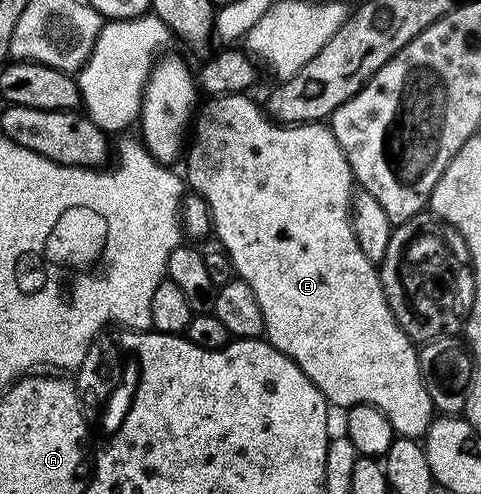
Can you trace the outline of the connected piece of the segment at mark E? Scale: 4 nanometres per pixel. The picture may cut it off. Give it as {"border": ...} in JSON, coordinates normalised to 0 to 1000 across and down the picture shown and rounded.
{"border":[[[484,188],[480,192],[443,192],[430,202],[432,211],[414,219],[412,231],[403,241],[403,255],[395,265],[395,287],[387,298],[387,322],[391,314],[391,362],[387,354],[387,370],[393,381],[405,393],[418,395],[432,411],[432,421],[441,433],[441,468],[445,476],[457,482],[462,498],[474,506],[474,524],[482,530],[482,540],[489,555],[503,569],[511,569],[511,577],[520,577],[520,585],[528,585],[528,601],[536,601],[536,619],[545,623],[545,642],[549,644],[549,678],[555,692],[563,694],[568,702],[574,702],[595,723],[603,723],[620,739],[620,747],[628,747],[628,755],[636,755],[636,763],[644,763],[644,771],[653,771],[653,779],[661,789],[676,800],[684,818],[692,826],[709,824],[709,828],[721,828],[736,820],[778,820],[794,834],[796,840],[811,852],[817,874],[825,883],[842,889],[863,889],[867,893],[879,891],[881,879],[890,874],[890,862],[898,858],[902,846],[902,826],[894,812],[894,796],[886,796],[886,779],[877,771],[877,755],[873,753],[873,721],[869,717],[867,696],[859,694],[857,684],[827,658],[827,650],[819,642],[819,634],[811,634],[811,617],[802,617],[802,593],[794,593],[794,577],[790,575],[790,553],[784,534],[771,532],[761,520],[761,512],[753,512],[753,504],[744,504],[744,488],[736,480],[736,464],[732,462],[732,399],[736,393],[736,364],[732,358],[732,344],[728,334],[719,326],[719,318],[711,310],[711,302],[703,294],[703,285],[694,277],[688,255],[676,253],[672,247],[663,249],[617,249],[613,253],[593,253],[568,245],[553,231],[551,219],[541,217],[522,200],[522,190],[516,188]]]}

